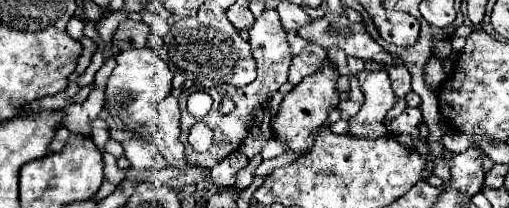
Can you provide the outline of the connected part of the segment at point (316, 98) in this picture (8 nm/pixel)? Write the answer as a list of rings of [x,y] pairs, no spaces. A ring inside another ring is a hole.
[[[329,63],[325,65],[325,69],[321,69],[321,73],[313,73],[313,77],[305,77],[301,85],[295,85],[285,95],[279,107],[279,113],[271,121],[271,129],[275,133],[275,139],[281,139],[287,143],[287,151],[307,153],[309,149],[313,149],[319,129],[327,123],[329,113],[339,105],[339,93],[337,93],[335,81],[337,81],[337,71]]]

